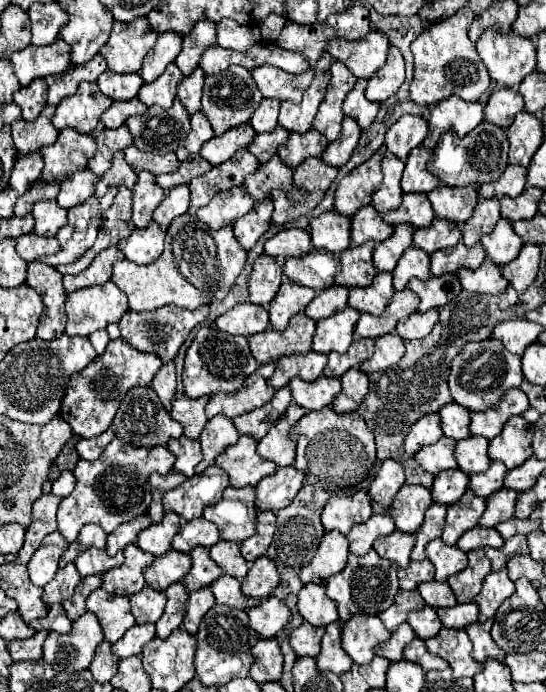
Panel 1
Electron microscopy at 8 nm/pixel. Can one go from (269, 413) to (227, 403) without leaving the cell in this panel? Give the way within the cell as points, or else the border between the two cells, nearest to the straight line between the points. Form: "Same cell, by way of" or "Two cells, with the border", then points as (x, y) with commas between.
Two cells, with the border (232, 419), (236, 416), (253, 412), (256, 408), (261, 408), (264, 404), (268, 404), (274, 397), (275, 391)

